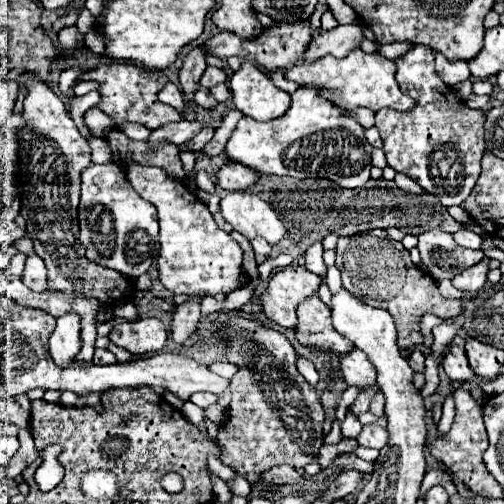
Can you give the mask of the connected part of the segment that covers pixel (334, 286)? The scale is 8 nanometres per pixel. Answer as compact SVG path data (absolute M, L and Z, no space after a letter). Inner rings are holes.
M336 266L328 268L326 284L328 284L328 288L330 288L330 294L338 294L338 290L342 288L342 282L340 282L340 270L338 270Z

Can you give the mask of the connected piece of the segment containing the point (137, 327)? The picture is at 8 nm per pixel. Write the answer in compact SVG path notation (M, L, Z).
M146 318L138 322L116 324L108 338L130 354L146 354L162 350L166 342L166 330L158 318Z

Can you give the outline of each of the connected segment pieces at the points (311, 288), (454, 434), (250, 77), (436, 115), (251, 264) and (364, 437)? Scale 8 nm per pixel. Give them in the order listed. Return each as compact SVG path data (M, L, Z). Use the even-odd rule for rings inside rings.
M286 266L276 270L268 288L260 296L260 304L268 320L276 322L284 330L296 328L296 308L302 300L318 294L322 278L308 272L304 266Z
M458 388L454 392L454 402L456 402L454 424L452 424L452 428L446 436L436 438L430 444L430 452L450 472L454 472L454 476L460 478L474 494L486 496L486 498L502 498L502 488L498 486L498 482L494 482L494 478L490 478L490 472L486 470L486 466L482 462L482 454L488 446L486 428L484 428L484 422L482 422L482 408L476 404L476 400L470 396L470 392L464 390L464 388Z
M242 62L240 70L234 72L234 76L230 78L230 90L236 108L254 120L274 120L284 116L286 110L290 108L290 94L276 88L272 80L264 74L264 70L252 62Z
M418 44L416 48L412 48L406 56L396 60L398 72L396 72L396 82L400 86L400 90L412 98L416 98L418 106L410 112L396 112L390 108L384 108L380 112L376 112L376 128L380 130L380 136L384 140L384 152L386 152L386 160L388 166L394 168L396 172L402 172L406 176L410 176L412 180L416 180L426 192L436 194L442 206L454 206L460 204L462 200L468 198L468 194L472 192L478 176L480 176L480 160L484 154L484 112L482 110L472 110L468 108L450 86L446 86L440 76L434 72L434 52L422 44ZM442 146L450 146L456 148L456 152L460 152L460 162L464 166L464 196L460 196L460 192L456 194L456 198L450 198L446 192L446 186L438 186L438 180L432 178L430 172L430 154L436 152Z
M232 232L230 236L240 244L242 252L244 252L244 270L246 270L246 274L248 274L250 278L258 278L258 264L256 264L256 260L254 260L254 250L252 250L250 242L248 242L242 234L238 234L238 232Z
M377 424L364 425L358 434L359 445L380 450L386 445L388 431L386 427Z

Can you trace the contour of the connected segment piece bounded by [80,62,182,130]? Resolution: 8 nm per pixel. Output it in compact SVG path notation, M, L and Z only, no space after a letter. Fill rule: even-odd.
M110 62L110 64L100 64L80 76L80 80L94 80L100 84L100 102L96 104L98 110L106 112L112 118L112 128L120 130L124 122L138 122L140 126L154 130L162 126L164 122L178 122L182 116L178 112L172 112L172 106L162 104L158 100L158 92L164 88L164 84L169 82L168 78L160 70L150 70L150 68L140 68L134 64L120 64L120 62Z

